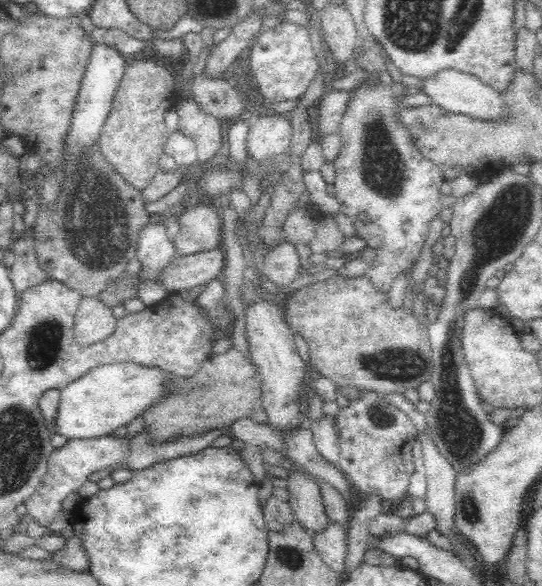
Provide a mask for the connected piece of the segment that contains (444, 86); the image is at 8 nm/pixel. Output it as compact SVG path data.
M436 69L434 73L421 77L420 91L428 95L432 104L439 105L442 110L450 113L468 114L476 118L495 118L501 114L498 93L474 75L463 73L459 69Z

